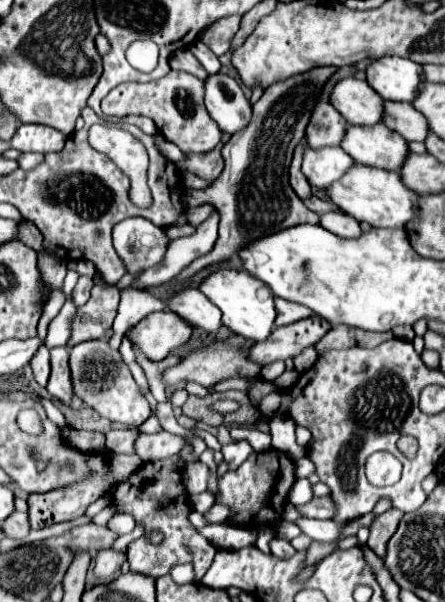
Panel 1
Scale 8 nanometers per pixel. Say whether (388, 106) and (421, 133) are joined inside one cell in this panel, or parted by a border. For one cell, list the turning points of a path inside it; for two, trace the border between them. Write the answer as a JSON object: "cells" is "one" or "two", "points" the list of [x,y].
{"cells":"one","points":[[408,115]]}

